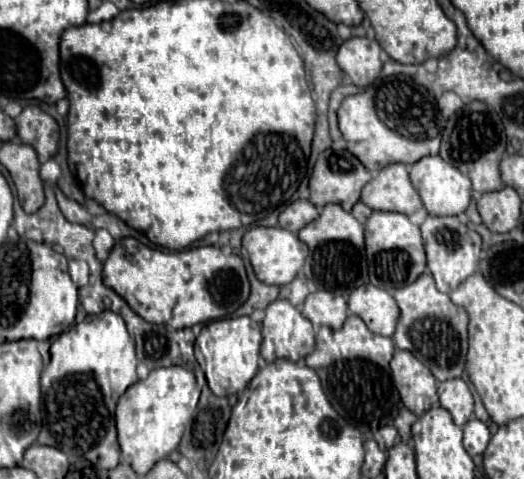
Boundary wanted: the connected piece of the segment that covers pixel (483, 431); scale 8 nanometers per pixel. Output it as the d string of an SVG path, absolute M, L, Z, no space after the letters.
M471 418L465 426L463 426L463 446L465 450L471 454L471 456L477 456L477 454L483 454L487 444L489 444L489 428L477 420L477 418Z

